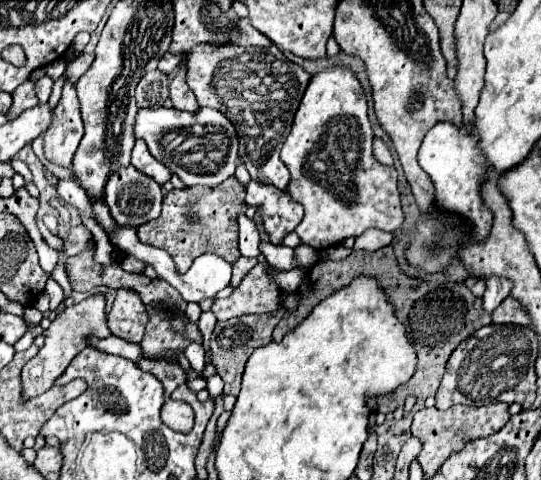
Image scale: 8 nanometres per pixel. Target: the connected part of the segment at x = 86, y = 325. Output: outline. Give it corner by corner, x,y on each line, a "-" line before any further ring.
90,296
80,304
72,304
68,306
60,316
56,316
56,320
50,324
50,328
46,330
46,342
40,348
40,352
22,368
22,402
44,394
46,390
50,390
56,382
56,378
68,368
68,364
76,358
78,352
82,352
86,348
86,336
98,336
98,338
106,338
110,336
110,330
106,328
106,314
104,314
104,306
106,300
104,296

